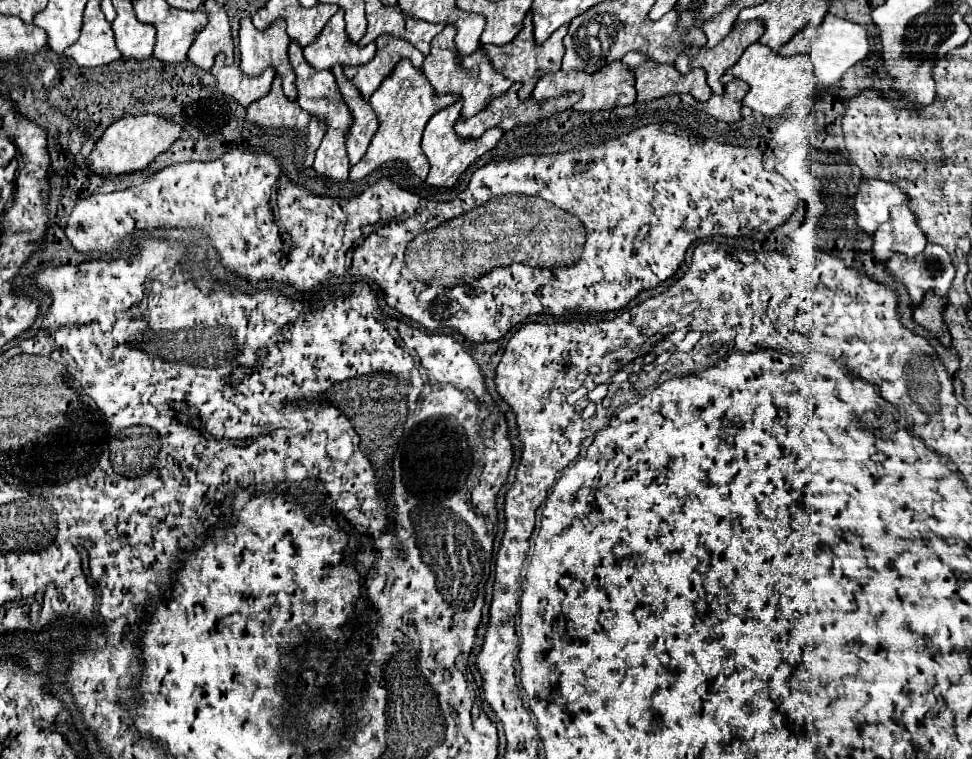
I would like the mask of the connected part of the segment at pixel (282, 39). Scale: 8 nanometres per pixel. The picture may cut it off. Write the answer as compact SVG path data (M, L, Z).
M244 18L240 22L240 54L242 54L242 62L240 62L240 68L244 74L252 76L252 74L260 74L262 70L266 70L268 66L274 66L274 70L282 76L282 86L284 86L284 94L294 100L296 98L296 74L290 66L290 60L288 60L288 44L290 44L290 38L288 38L288 32L286 32L286 26L284 26L284 20L276 20L272 22L272 26L268 26L268 30L256 30L256 26L252 24L250 18Z

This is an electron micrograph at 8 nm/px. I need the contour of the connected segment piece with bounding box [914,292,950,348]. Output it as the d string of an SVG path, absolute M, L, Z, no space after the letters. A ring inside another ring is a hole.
M926 292L922 304L914 310L914 322L924 326L946 348L950 348L950 334L944 324L944 302L948 302L944 296L936 296L932 292Z

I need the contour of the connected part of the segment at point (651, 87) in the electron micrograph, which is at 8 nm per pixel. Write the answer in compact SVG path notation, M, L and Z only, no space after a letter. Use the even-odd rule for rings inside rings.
M628 52L622 60L634 70L638 102L682 92L690 92L696 100L702 102L712 96L712 90L706 84L706 74L700 68L694 68L688 74L680 74L674 64L658 64L650 58L640 60L640 52Z

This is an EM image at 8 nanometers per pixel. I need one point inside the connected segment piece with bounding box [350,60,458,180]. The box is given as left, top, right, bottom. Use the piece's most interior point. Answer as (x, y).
(405, 101)

